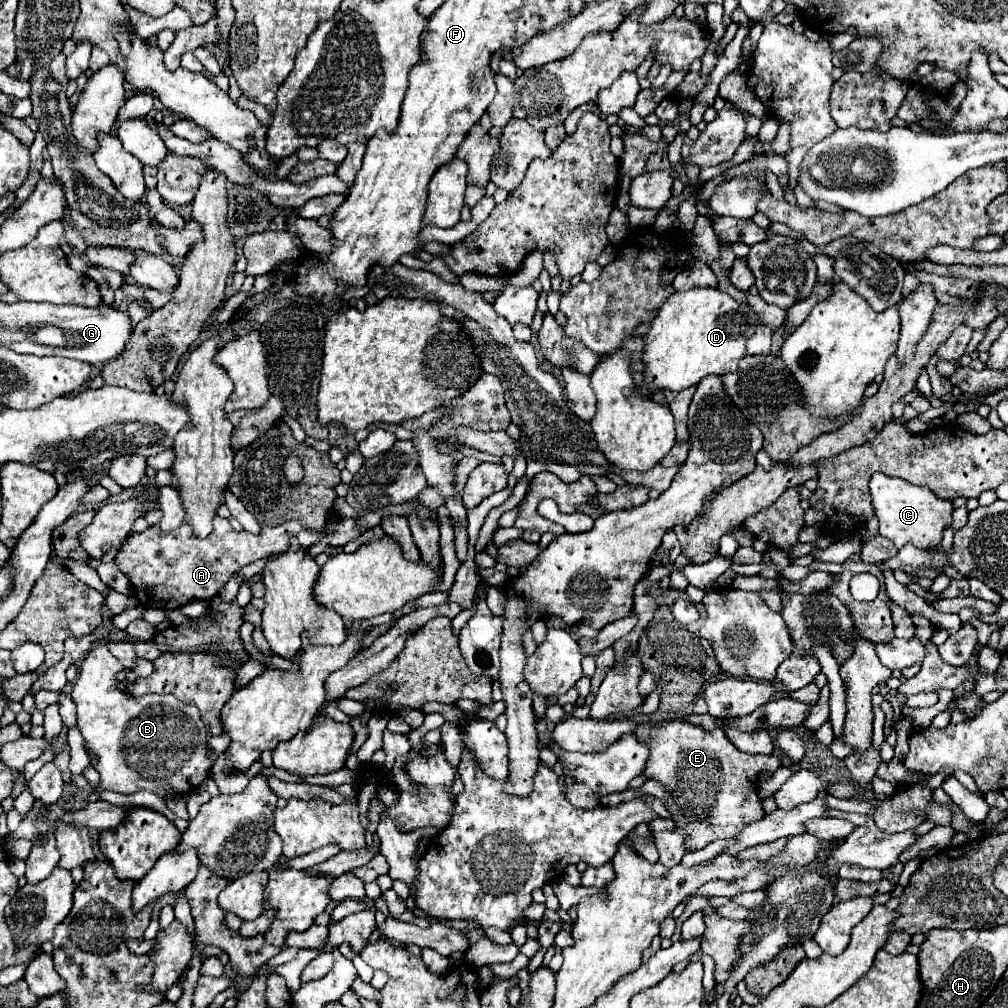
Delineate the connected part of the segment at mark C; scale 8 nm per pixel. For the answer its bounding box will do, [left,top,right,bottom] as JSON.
[870,473,952,549]

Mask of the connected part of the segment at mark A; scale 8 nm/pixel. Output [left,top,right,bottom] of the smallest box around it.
[116,515,368,611]

